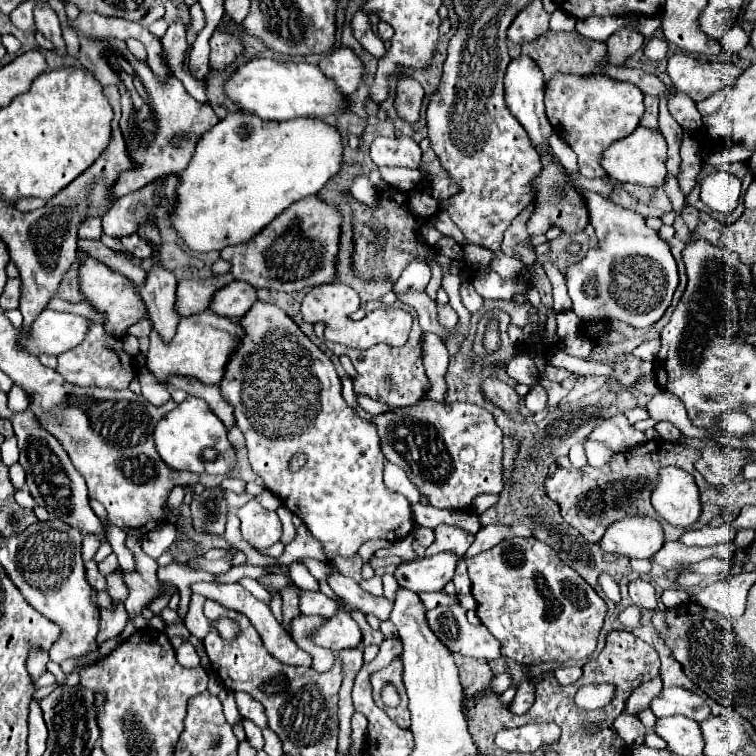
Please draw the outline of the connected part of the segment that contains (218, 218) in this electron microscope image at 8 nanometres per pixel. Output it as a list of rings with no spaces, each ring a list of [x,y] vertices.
[[[242,111],[228,113],[226,119],[198,139],[188,167],[180,173],[176,205],[170,211],[170,225],[188,245],[188,249],[198,253],[248,243],[292,203],[308,195],[316,195],[324,183],[340,171],[340,163],[342,137],[338,129],[322,123],[320,119],[290,119],[270,123],[258,119],[256,115],[242,115]]]

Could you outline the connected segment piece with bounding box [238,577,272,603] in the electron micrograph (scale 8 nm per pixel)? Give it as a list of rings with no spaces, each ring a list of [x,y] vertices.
[[[245,577],[238,581],[245,589],[250,591],[256,598],[265,601],[266,603],[270,602],[272,596],[265,588],[263,588],[257,580]]]

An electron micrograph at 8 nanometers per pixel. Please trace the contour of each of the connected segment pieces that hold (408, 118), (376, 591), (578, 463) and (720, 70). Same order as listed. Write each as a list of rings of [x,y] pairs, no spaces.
[[[410,77],[398,79],[398,95],[396,95],[396,111],[406,123],[416,123],[420,117],[424,89],[418,81]]]
[[[376,575],[376,577],[372,577],[372,579],[368,579],[368,581],[360,581],[358,583],[366,593],[372,593],[372,595],[382,595],[382,579],[380,579],[380,575]]]
[[[576,443],[572,449],[570,449],[570,461],[574,467],[582,467],[586,465],[586,453],[584,453],[584,445],[582,443]]]
[[[674,53],[668,57],[668,77],[676,91],[692,97],[696,103],[732,85],[742,69],[726,63],[700,63],[686,53]]]

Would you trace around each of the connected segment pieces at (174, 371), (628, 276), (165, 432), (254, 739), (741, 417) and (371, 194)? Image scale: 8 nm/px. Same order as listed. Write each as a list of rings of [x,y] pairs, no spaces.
[[[202,311],[198,315],[180,319],[176,335],[168,345],[158,335],[158,331],[152,329],[150,349],[146,353],[146,367],[158,383],[168,383],[170,377],[192,377],[206,385],[218,385],[222,379],[226,359],[238,345],[240,337],[242,329],[236,321],[230,321],[220,315],[210,315],[210,311]]]
[[[580,187],[580,193],[582,193],[582,199],[586,201],[588,221],[598,233],[598,245],[592,247],[582,261],[566,269],[564,279],[568,285],[568,295],[574,303],[574,313],[584,323],[610,319],[610,321],[622,321],[626,325],[632,325],[634,329],[652,327],[668,309],[674,289],[678,287],[678,269],[676,269],[676,261],[670,253],[668,243],[662,241],[654,229],[648,229],[644,225],[644,217],[640,217],[638,213],[624,209],[612,203],[610,199],[594,191],[588,191],[584,187]]]
[[[186,397],[174,411],[166,413],[154,429],[156,451],[172,469],[186,469],[192,473],[228,475],[236,467],[236,453],[226,437],[226,427],[198,397]]]
[[[244,721],[244,731],[246,731],[246,739],[250,741],[250,745],[254,747],[254,749],[262,749],[262,745],[264,745],[264,739],[262,739],[262,729],[260,727],[256,727],[252,721]]]
[[[725,412],[719,417],[718,426],[726,432],[749,433],[752,432],[753,421],[743,413]]]
[[[364,175],[356,177],[354,183],[352,183],[350,193],[354,195],[354,199],[358,199],[360,203],[364,203],[366,207],[376,207],[376,199],[378,199],[376,187],[368,181],[368,177],[364,177]]]

